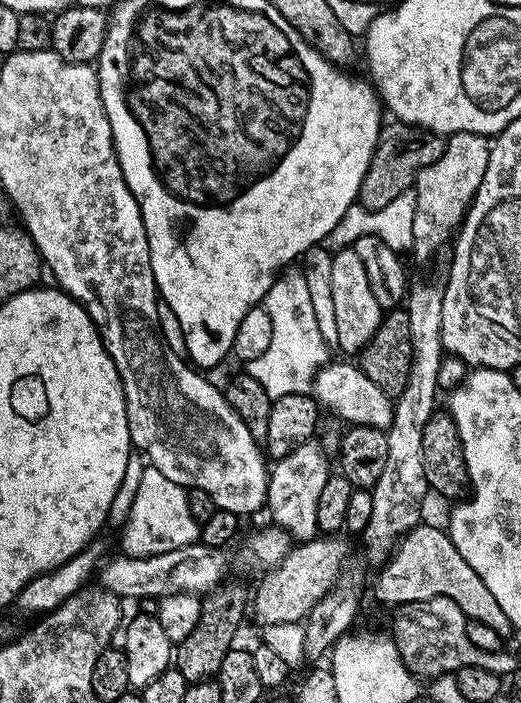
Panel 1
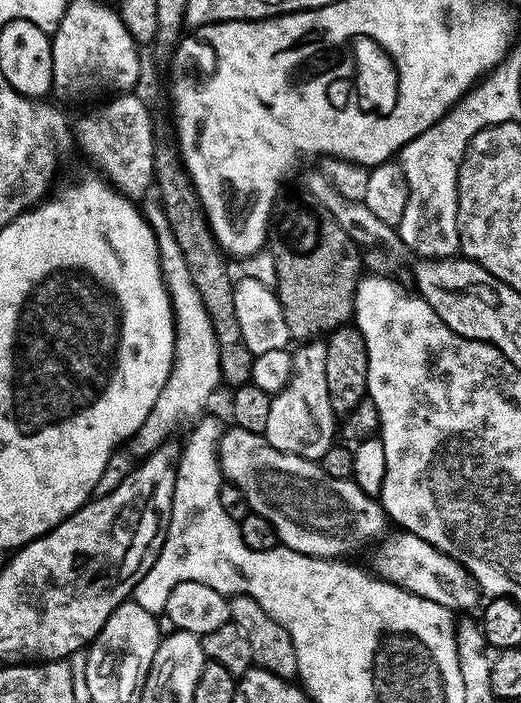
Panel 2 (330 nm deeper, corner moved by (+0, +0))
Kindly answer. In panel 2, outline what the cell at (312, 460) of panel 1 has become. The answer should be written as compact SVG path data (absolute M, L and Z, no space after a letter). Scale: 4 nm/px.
M322 340L307 341L299 345L292 354L291 378L284 389L272 396L269 421L263 435L275 449L292 453L307 460L319 462L335 443L338 426L333 407L330 406L329 391L326 383L326 342Z

